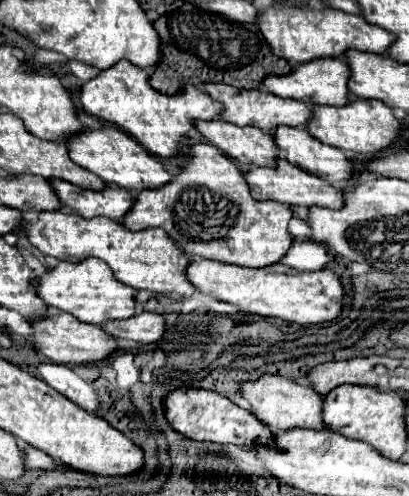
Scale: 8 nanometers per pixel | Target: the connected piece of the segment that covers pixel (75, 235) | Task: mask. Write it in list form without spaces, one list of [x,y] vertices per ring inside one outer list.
[[[40,211],[36,223],[28,223],[26,227],[28,241],[44,255],[52,255],[64,261],[82,261],[86,257],[98,257],[108,263],[114,271],[114,277],[134,289],[148,289],[152,293],[180,293],[192,295],[194,287],[188,283],[184,269],[190,259],[182,255],[182,251],[166,237],[166,233],[158,227],[130,231],[122,227],[118,221],[108,217],[92,217],[84,219],[66,211]]]

